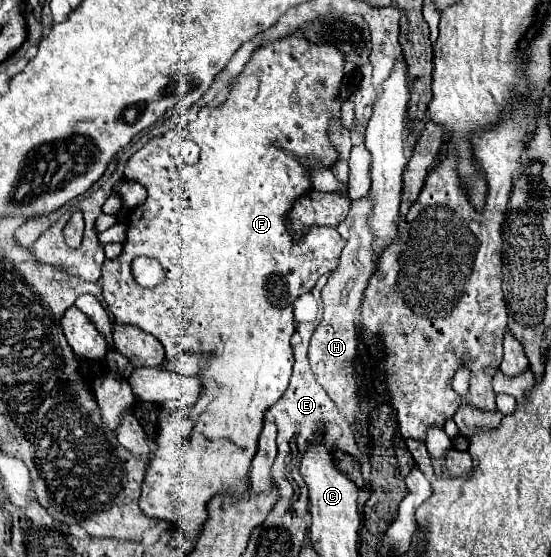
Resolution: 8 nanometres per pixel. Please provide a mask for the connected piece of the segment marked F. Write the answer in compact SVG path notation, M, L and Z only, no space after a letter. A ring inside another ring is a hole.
M287 35L281 37L279 41L273 41L271 45L263 45L259 47L251 59L245 63L243 71L233 79L231 91L225 99L225 103L217 109L209 109L203 107L197 115L195 121L187 123L183 127L183 134L174 135L174 129L164 133L162 136L151 139L143 149L139 149L125 167L125 179L135 181L139 185L143 185L147 189L147 199L143 205L135 207L131 217L129 217L129 229L127 229L127 239L123 243L123 251L117 259L105 259L103 263L103 299L109 307L109 311L115 317L115 323L121 325L137 325L139 329L151 333L155 339L161 341L161 345L165 347L165 359L177 359L179 355L185 353L201 353L201 355L209 355L205 363L201 363L201 369L197 373L197 379L201 381L201 393L195 405L191 407L175 407L167 413L167 417L163 417L158 423L158 434L156 437L157 451L153 455L153 459L147 465L147 473L145 473L145 481L143 481L143 493L141 493L141 501L139 507L145 515L149 517L157 517L157 519L165 519L169 523L175 523L179 527L185 529L187 539L195 539L195 533L201 529L201 525L207 519L207 503L213 495L223 493L223 489L231 491L233 495L239 495L247 489L247 473L251 467L251 459L257 453L257 439L263 427L263 415L265 411L279 401L279 397L283 395L283 389L287 389L287 381L291 377L291 367L293 367L293 349L291 349L291 335L295 331L293 325L293 303L299 295L311 291L315 287L315 281L337 269L339 265L339 257L341 251L345 247L345 239L337 233L337 229L333 227L309 227L305 231L305 235L301 239L293 239L289 225L287 225L287 215L293 207L293 201L297 201L303 193L307 193L311 189L311 181L307 177L307 169L303 167L303 163L299 161L299 157L311 157L315 161L321 163L321 167L333 167L339 161L339 155L327 135L329 125L333 121L341 123L339 113L341 113L341 99L339 99L339 87L343 81L343 67L345 67L345 55L327 43L311 43L307 41L303 35ZM181 139L191 139L199 145L201 155L199 161L195 165L185 165L181 163L181 159L177 155L173 155L173 147L181 141ZM135 257L153 257L161 263L165 279L159 283L159 287L141 287L133 275L131 275L131 263Z

